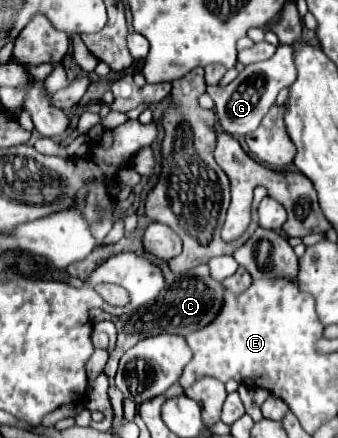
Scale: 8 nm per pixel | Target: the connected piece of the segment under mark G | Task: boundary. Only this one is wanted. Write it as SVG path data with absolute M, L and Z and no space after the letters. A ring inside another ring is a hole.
M277 45L277 51L269 61L247 65L227 87L217 87L217 91L213 91L211 97L215 101L215 113L219 119L219 127L233 137L243 137L255 131L263 115L275 103L277 93L289 87L293 79L297 79L297 67L293 63L293 47Z

